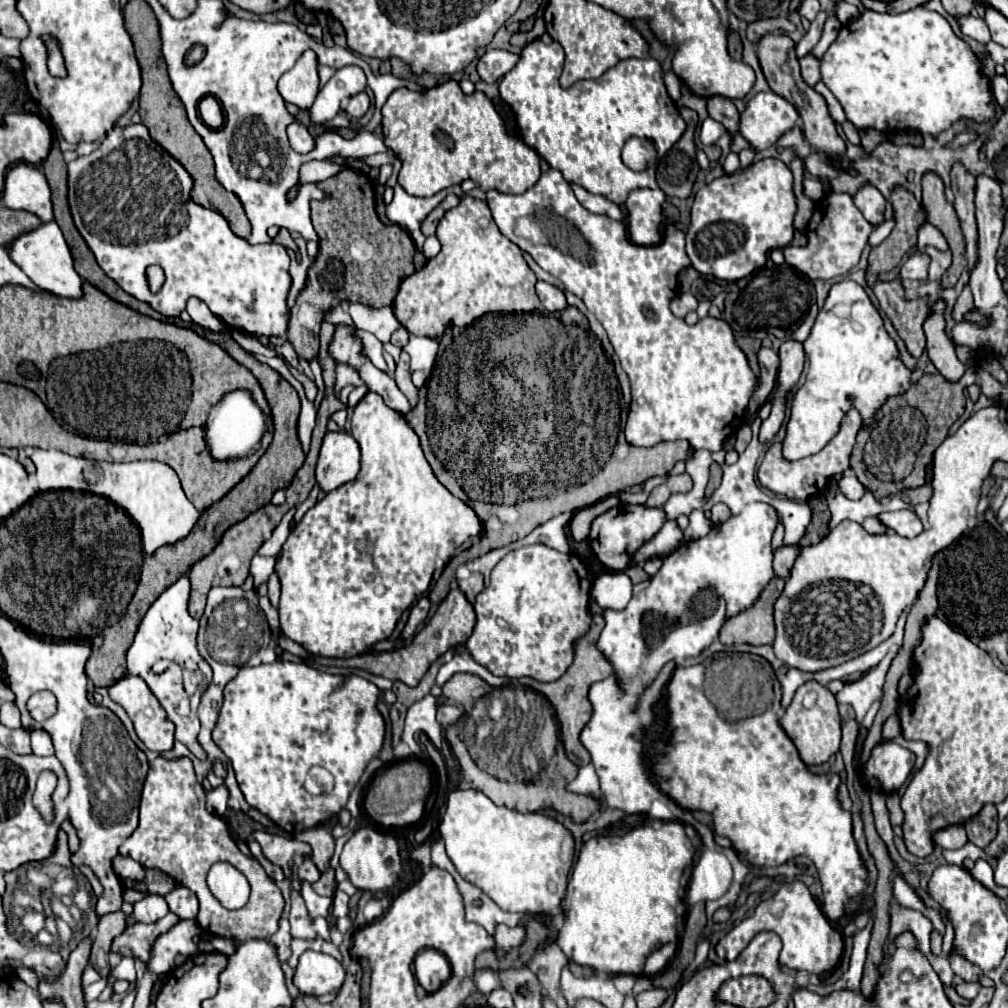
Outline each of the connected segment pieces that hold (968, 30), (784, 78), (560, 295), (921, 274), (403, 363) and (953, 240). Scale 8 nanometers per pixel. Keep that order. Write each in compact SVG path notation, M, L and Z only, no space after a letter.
M966 16L966 18L960 18L958 24L960 24L960 30L962 30L964 36L974 38L980 44L988 44L990 42L990 30L988 30L988 26L986 26L986 22L982 18Z
M766 34L764 38L758 40L756 44L756 54L762 66L762 72L766 76L766 82L770 84L772 92L776 92L778 96L786 98L800 114L802 122L804 122L804 136L808 140L808 144L816 150L816 152L824 152L828 156L840 158L846 150L844 140L840 138L836 124L828 112L826 100L822 98L822 94L818 94L812 86L808 86L802 76L800 76L800 66L798 66L798 58L794 52L794 42L786 36L786 34Z
M538 280L536 284L536 294L540 298L542 306L548 310L548 312L560 312L568 306L566 298L564 298L564 292L558 290L556 286L548 284L548 282L542 282Z
M914 250L912 254L908 254L906 262L900 268L900 276L902 278L916 278L922 280L928 276L928 258L920 258L920 250Z
M402 350L400 352L400 360L398 360L398 364L396 364L396 372L394 372L394 376L396 376L396 384L398 384L398 388L406 394L406 398L412 402L412 406L416 404L416 394L418 394L418 390L416 390L416 386L412 384L412 380L410 380L410 356Z
M926 172L922 176L922 206L928 214L928 222L944 234L952 250L952 266L942 276L942 286L950 288L958 282L962 270L966 268L966 260L964 260L966 250L964 250L964 236L958 224L956 210L948 202L944 194L944 182L936 172Z

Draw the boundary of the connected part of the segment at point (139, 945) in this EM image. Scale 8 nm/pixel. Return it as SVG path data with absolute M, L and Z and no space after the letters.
M168 912L164 918L152 922L152 924L142 924L142 922L134 922L130 926L126 926L126 930L114 938L112 942L112 952L120 954L120 956L132 956L142 960L144 964L148 964L150 960L150 950L152 944L156 942L156 938L164 932L168 932L172 926L176 926L180 922L180 918L174 912Z

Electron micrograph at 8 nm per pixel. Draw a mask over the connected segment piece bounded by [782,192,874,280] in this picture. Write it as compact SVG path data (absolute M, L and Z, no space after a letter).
M828 192L824 200L818 202L812 218L808 222L808 244L806 246L786 246L782 248L786 264L794 266L800 274L810 280L830 280L848 274L860 260L860 254L868 242L874 226L862 216L854 206L852 196L846 192Z

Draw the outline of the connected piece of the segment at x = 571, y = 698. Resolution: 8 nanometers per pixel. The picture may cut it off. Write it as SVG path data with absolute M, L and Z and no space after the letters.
M596 614L594 620L592 620L592 626L590 626L590 632L588 632L584 638L580 638L580 640L576 642L576 646L574 646L574 654L576 654L576 656L574 656L572 666L570 666L556 682L544 684L544 682L536 682L534 678L526 678L526 676L518 680L522 686L528 686L528 688L532 688L532 690L536 690L536 692L542 692L542 694L554 704L556 714L558 714L558 720L560 720L562 742L564 742L566 754L568 754L568 758L578 758L578 760L576 760L578 766L586 766L586 764L590 762L590 754L588 754L588 750L586 750L586 748L582 746L582 742L580 742L580 732L582 732L582 728L584 728L584 726L590 722L590 718L592 718L592 704L590 704L590 700L588 700L588 688L590 688L590 684L594 684L594 682L598 682L598 680L604 680L604 678L608 678L608 676L614 672L612 664L610 664L610 662L604 658L604 654L596 648L596 640L598 640L602 628L604 628L604 618L602 618L600 614Z

